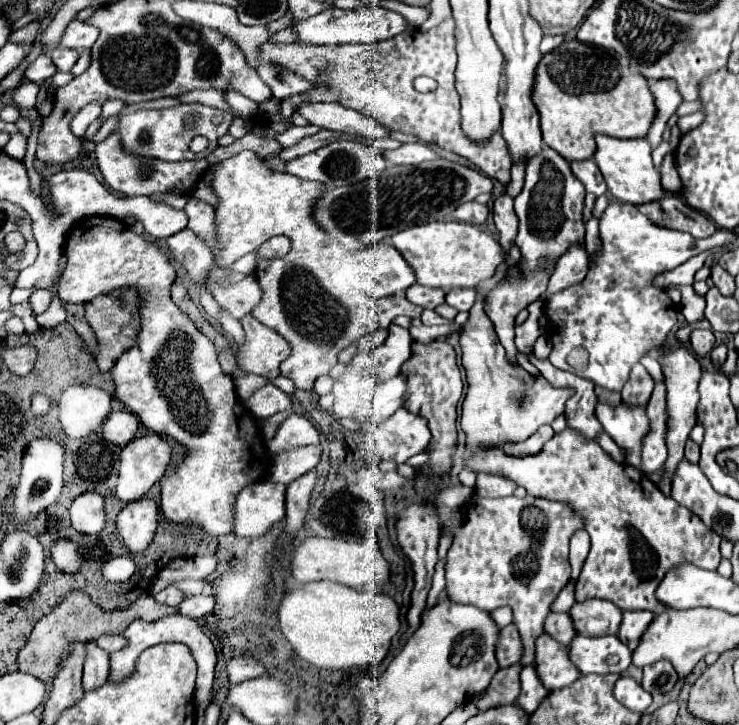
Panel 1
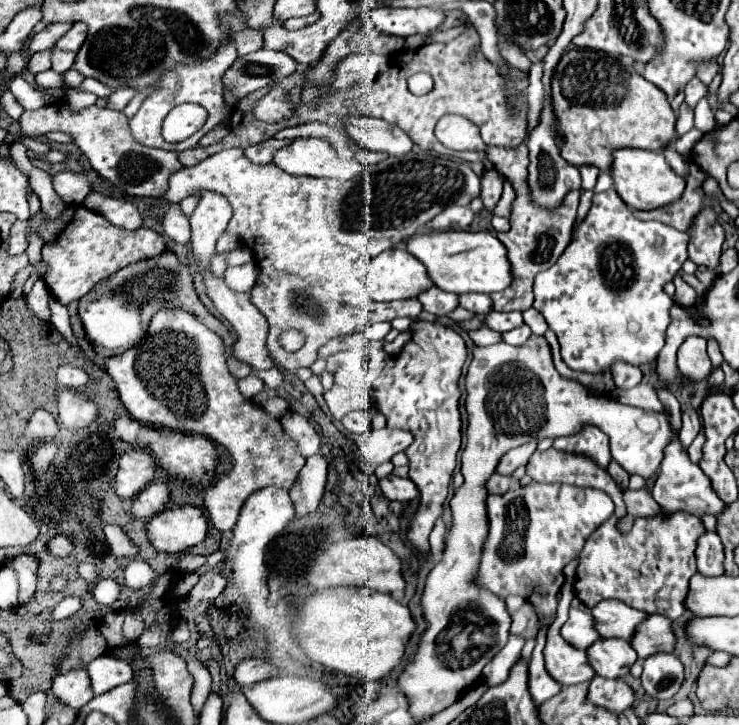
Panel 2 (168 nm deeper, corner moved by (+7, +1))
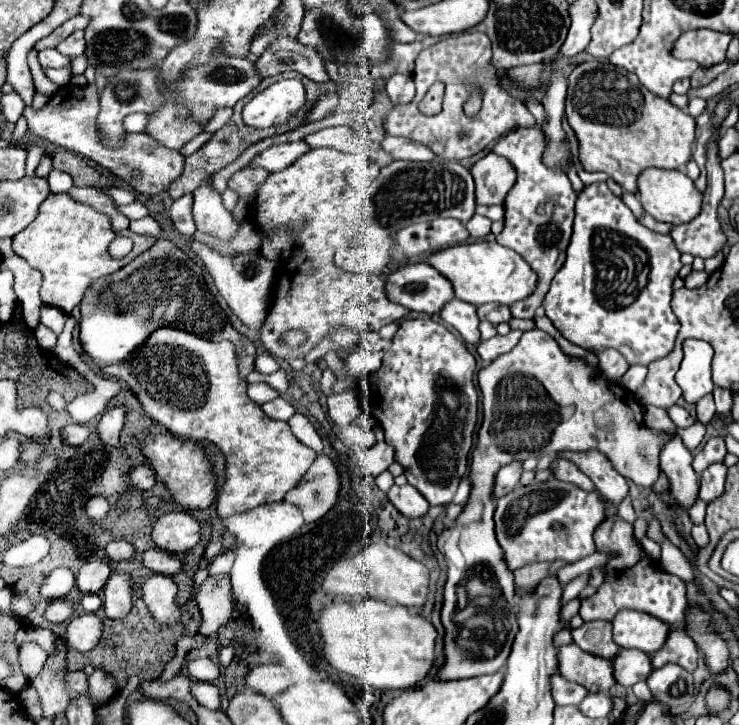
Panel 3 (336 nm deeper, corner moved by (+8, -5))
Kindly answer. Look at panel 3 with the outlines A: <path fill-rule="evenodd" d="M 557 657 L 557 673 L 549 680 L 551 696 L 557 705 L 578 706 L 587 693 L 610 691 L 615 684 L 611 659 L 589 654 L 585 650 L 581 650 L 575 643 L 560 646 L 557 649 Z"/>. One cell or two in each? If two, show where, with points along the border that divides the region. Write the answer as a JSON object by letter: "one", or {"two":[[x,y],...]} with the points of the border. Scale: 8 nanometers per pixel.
{"A":{"two":[[557,674],[575,683],[579,683],[587,692]]}}

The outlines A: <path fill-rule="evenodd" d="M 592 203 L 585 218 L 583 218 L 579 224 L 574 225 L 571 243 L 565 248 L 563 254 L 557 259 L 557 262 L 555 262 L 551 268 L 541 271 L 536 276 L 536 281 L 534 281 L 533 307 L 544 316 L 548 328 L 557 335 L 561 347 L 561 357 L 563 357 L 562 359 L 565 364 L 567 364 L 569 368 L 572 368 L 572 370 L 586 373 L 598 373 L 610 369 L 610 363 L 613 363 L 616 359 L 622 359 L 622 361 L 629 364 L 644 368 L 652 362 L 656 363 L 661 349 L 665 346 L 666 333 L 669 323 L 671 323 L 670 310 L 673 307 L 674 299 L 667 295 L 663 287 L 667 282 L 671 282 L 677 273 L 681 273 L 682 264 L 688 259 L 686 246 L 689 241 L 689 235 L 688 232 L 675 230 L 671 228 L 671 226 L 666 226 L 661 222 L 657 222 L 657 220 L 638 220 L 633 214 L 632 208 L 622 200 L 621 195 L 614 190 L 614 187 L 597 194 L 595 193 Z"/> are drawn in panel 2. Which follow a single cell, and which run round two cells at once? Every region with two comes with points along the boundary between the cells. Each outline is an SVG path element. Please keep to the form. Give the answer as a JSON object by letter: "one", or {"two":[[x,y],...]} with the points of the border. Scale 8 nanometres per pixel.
{"A":"one"}

